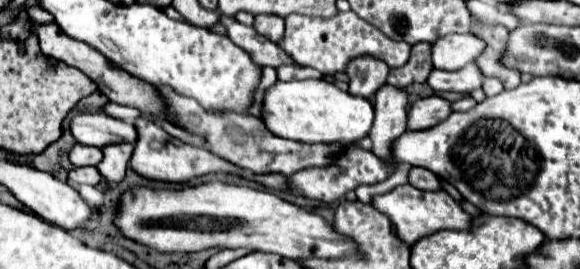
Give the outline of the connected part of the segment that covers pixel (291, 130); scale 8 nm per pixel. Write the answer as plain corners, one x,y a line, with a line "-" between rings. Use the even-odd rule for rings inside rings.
323,79
277,81
265,91
261,121
269,133
299,143
357,143
369,135
373,107
367,99
353,97

